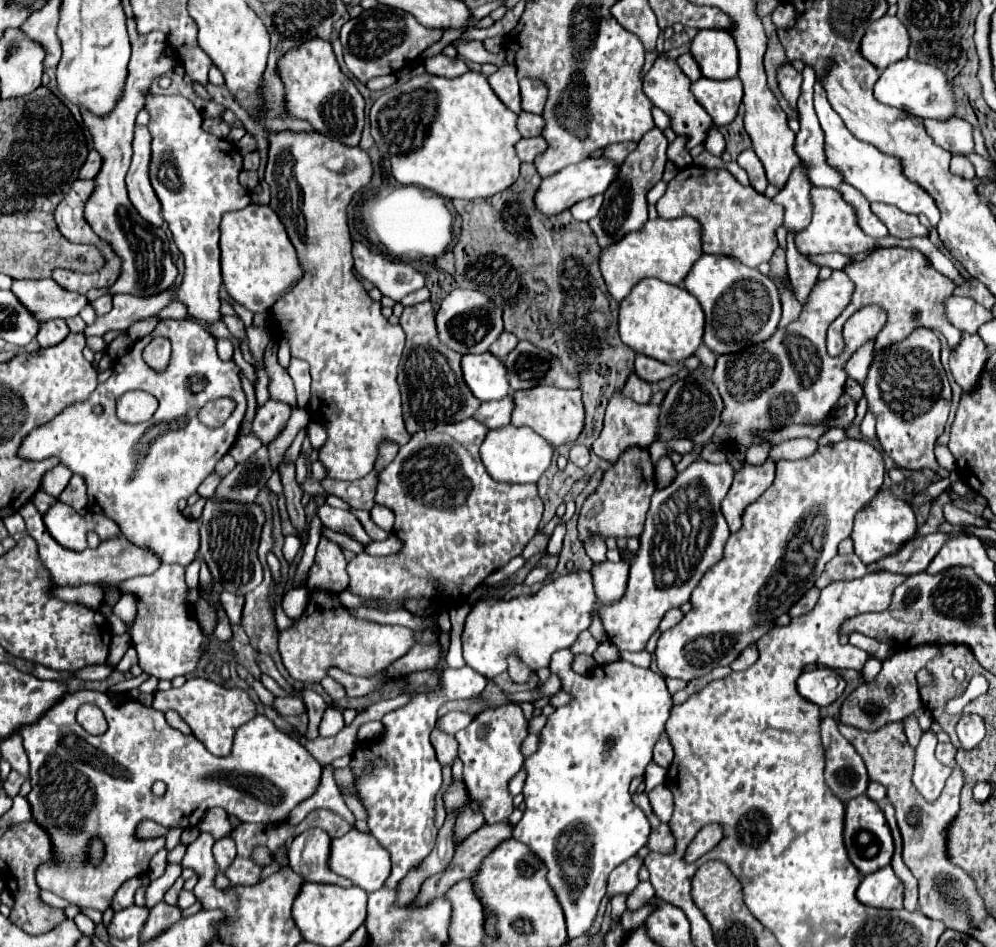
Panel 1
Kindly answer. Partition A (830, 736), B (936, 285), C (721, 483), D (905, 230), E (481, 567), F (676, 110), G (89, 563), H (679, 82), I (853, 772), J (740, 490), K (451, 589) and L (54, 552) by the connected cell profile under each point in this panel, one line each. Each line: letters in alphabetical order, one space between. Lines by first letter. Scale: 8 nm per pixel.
A I
B
C
D
E K
F H
G L
J

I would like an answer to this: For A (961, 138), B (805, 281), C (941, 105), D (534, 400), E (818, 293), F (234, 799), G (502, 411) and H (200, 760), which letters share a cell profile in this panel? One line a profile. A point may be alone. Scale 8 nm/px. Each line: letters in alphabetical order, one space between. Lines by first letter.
A
B
C
D
E
F H
G

